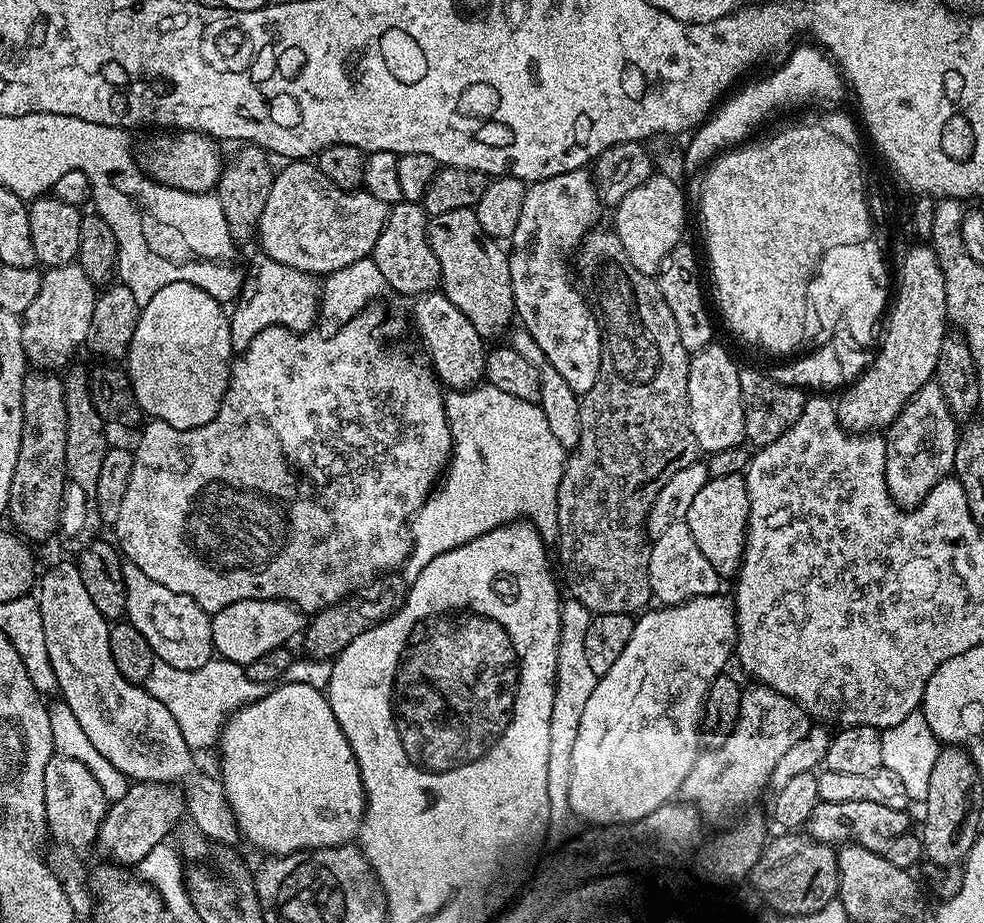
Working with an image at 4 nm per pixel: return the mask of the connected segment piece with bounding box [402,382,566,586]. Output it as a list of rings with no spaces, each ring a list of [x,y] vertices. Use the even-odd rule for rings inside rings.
[[[484,382],[474,388],[449,391],[444,397],[444,410],[452,435],[452,459],[438,486],[433,487],[410,521],[410,551],[402,565],[404,583],[408,586],[438,554],[446,554],[446,550],[454,550],[503,524],[532,524],[545,542],[555,541],[558,534],[558,486],[562,482],[566,450],[554,438],[539,403],[514,398],[514,394]]]

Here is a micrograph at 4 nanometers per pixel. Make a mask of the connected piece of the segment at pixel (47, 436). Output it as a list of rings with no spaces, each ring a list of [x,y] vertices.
[[[32,370],[29,373],[24,376],[22,386],[22,446],[18,450],[18,466],[14,466],[14,478],[10,482],[6,513],[7,519],[12,519],[13,526],[17,528],[15,531],[25,541],[44,540],[52,531],[55,533],[59,529],[60,506],[64,503],[66,458],[66,398],[63,379],[44,370]]]

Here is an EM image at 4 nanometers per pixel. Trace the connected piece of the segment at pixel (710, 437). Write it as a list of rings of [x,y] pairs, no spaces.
[[[719,342],[695,353],[688,362],[688,417],[697,449],[711,454],[745,443],[744,407],[740,389],[740,368]]]

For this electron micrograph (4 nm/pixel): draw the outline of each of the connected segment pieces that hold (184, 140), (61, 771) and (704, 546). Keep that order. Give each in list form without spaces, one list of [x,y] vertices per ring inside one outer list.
[[[172,130],[167,134],[156,134],[153,140],[148,140],[138,148],[138,163],[147,175],[151,176],[157,184],[165,184],[171,188],[182,188],[187,192],[212,192],[216,183],[220,181],[220,170],[222,167],[221,145],[212,137],[202,132],[185,132],[183,130]]]
[[[53,754],[46,766],[46,818],[47,831],[52,832],[53,841],[68,845],[75,850],[83,850],[95,841],[104,813],[108,811],[109,801],[105,800],[98,780],[74,758]]]
[[[743,475],[711,477],[694,497],[686,521],[698,550],[702,550],[722,578],[735,577],[744,557],[744,543],[748,537],[748,491]]]

